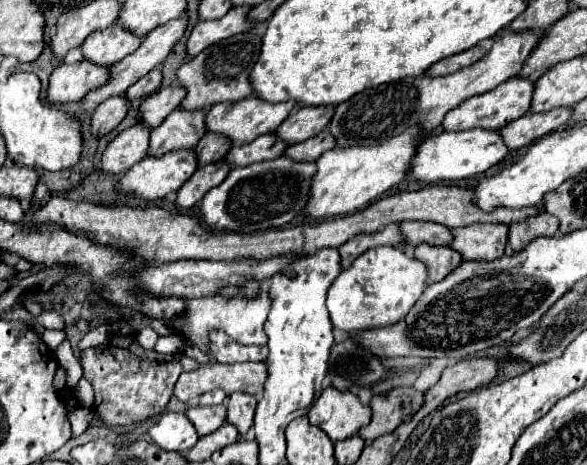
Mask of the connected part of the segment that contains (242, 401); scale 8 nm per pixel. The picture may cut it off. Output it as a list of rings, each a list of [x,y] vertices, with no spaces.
[[[231,393],[227,399],[227,421],[237,427],[241,437],[245,437],[245,433],[253,425],[255,407],[257,399],[249,393]]]

